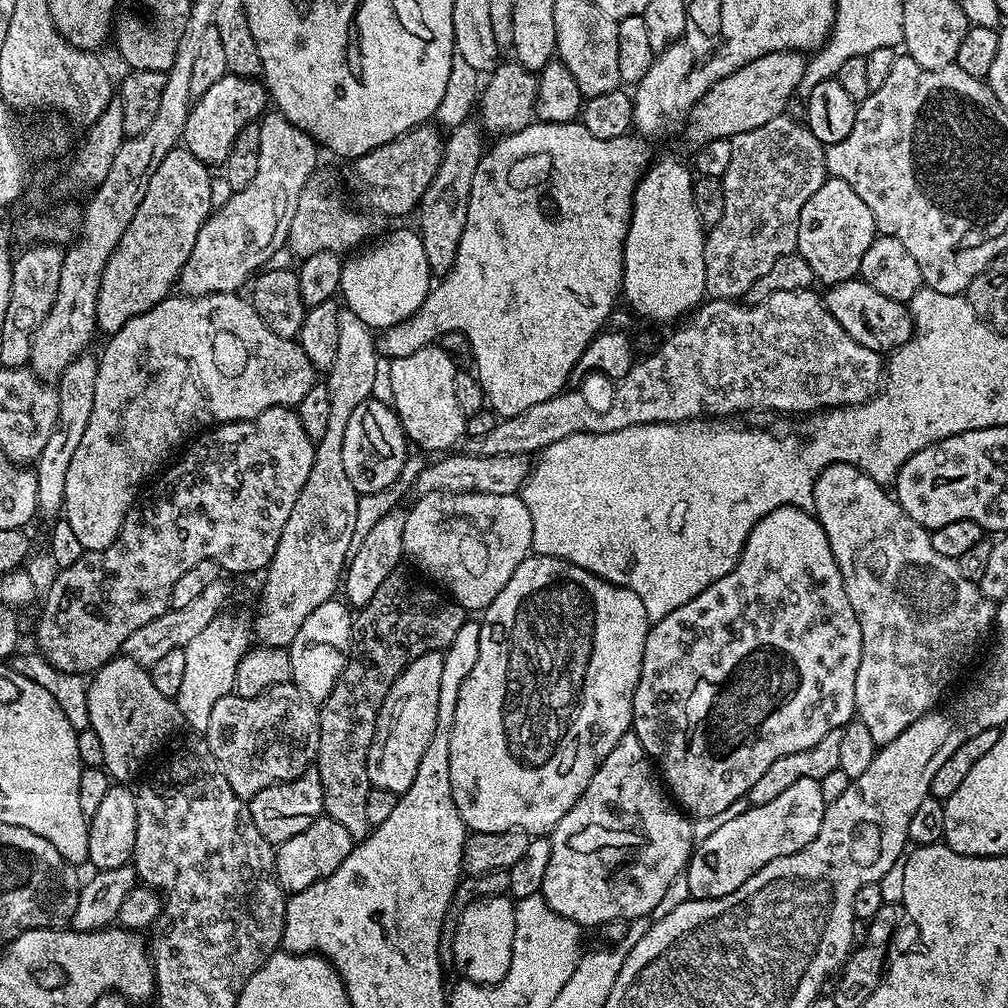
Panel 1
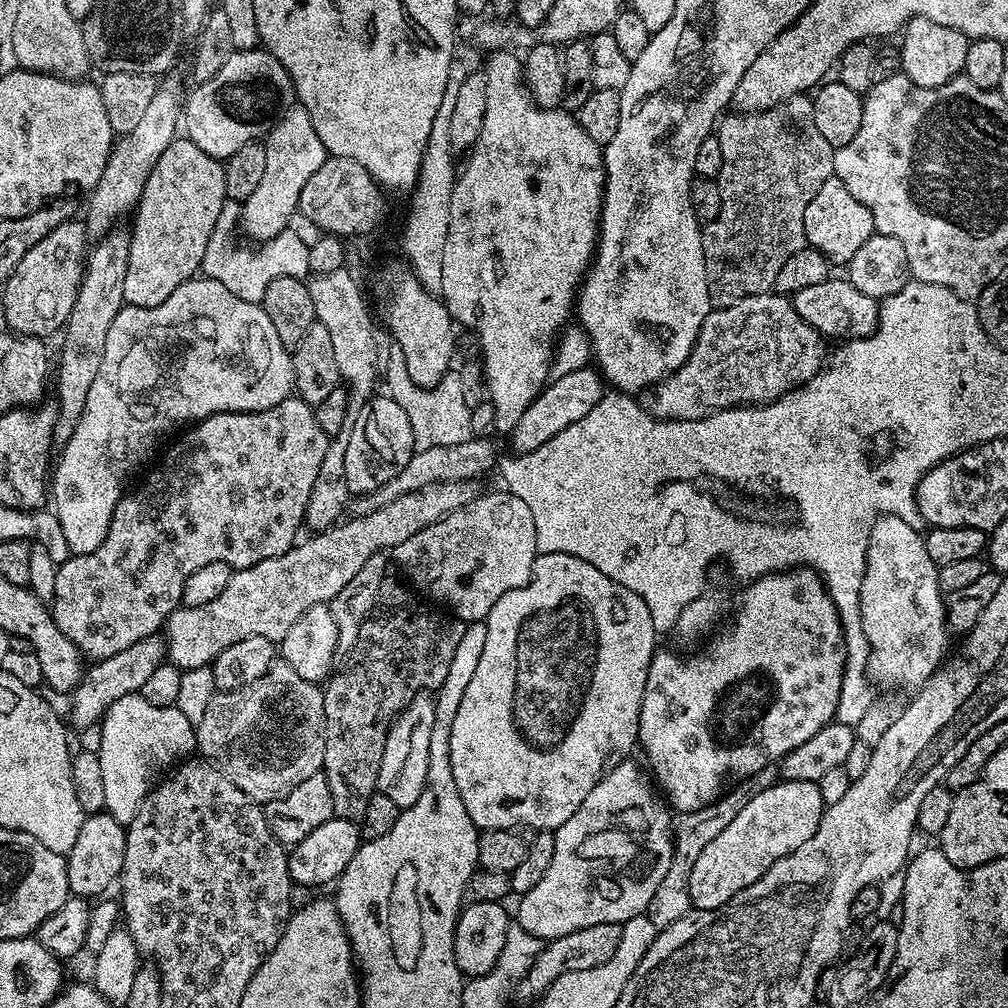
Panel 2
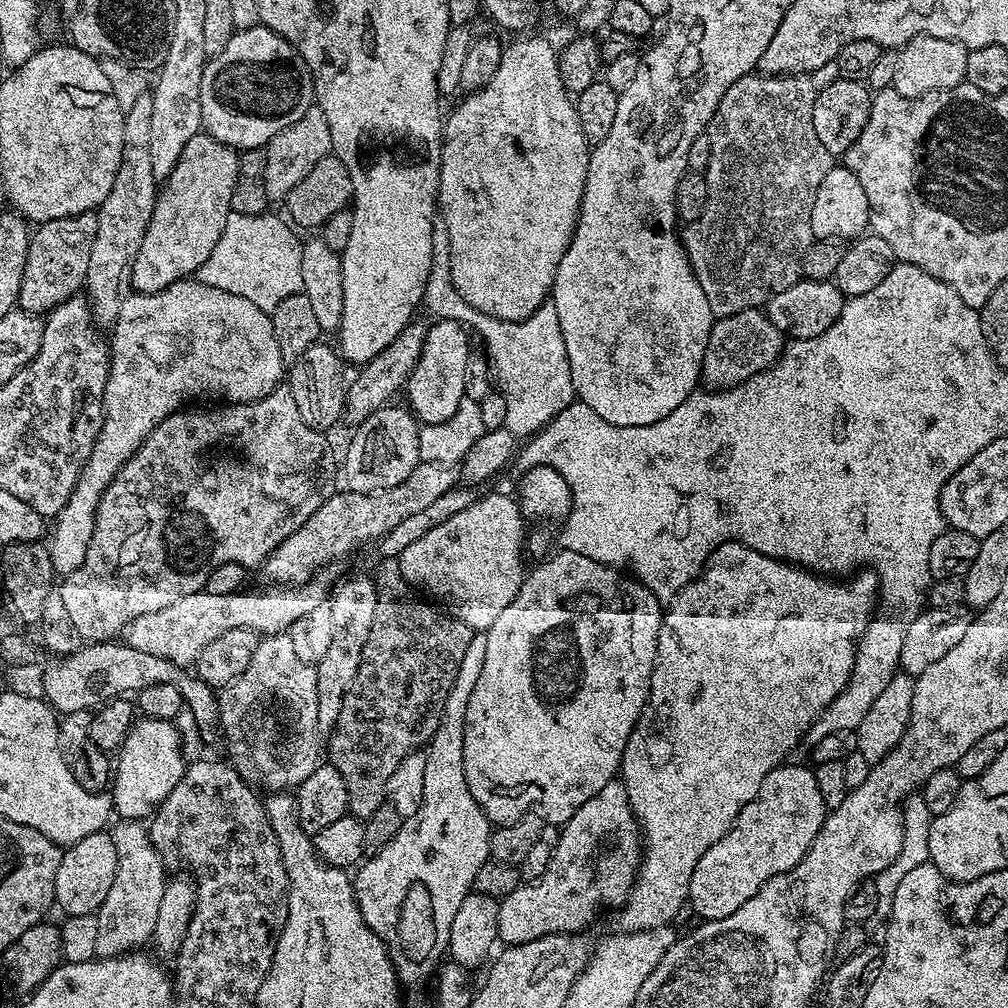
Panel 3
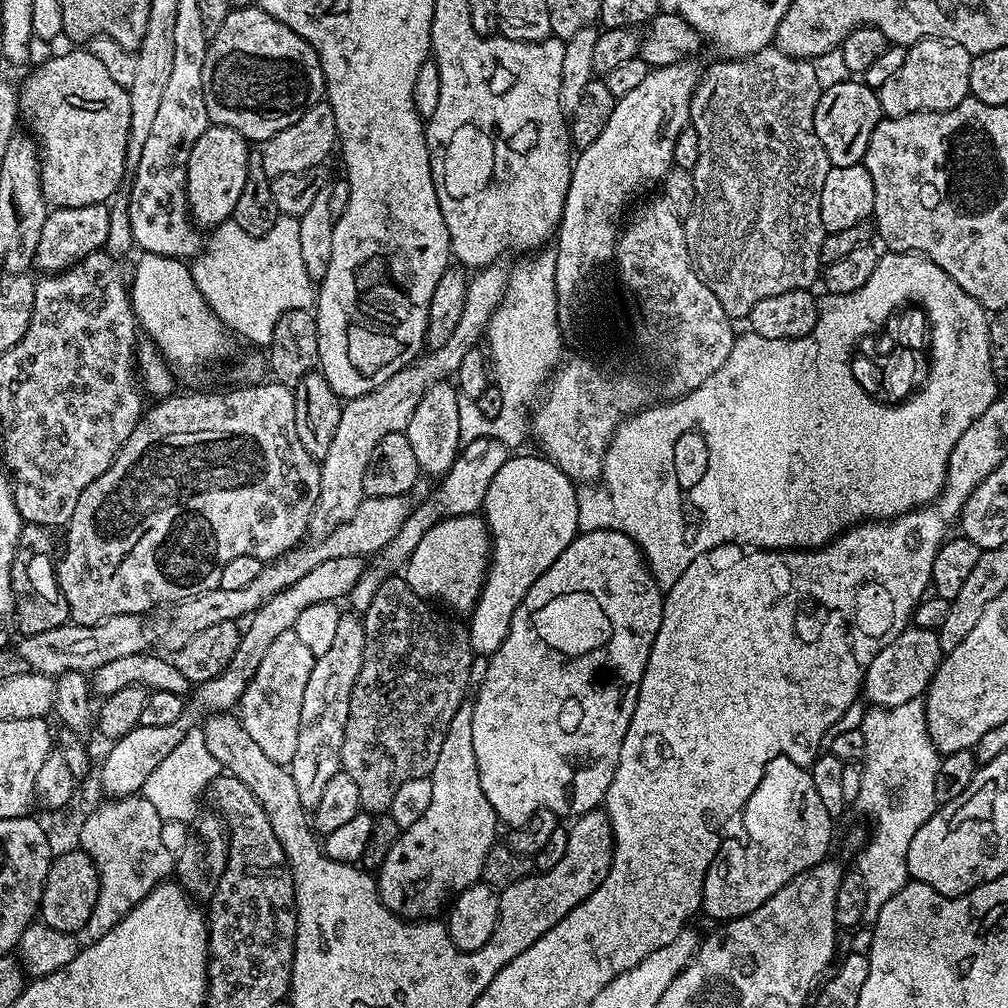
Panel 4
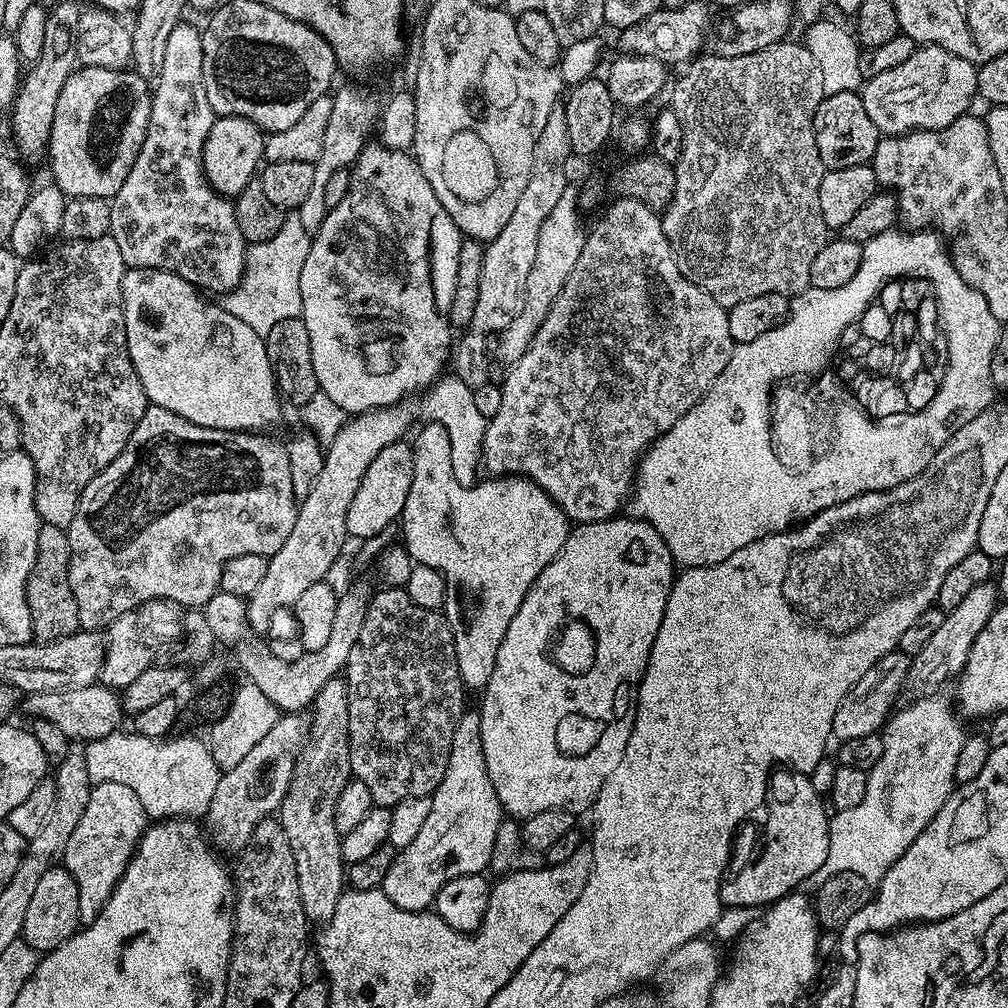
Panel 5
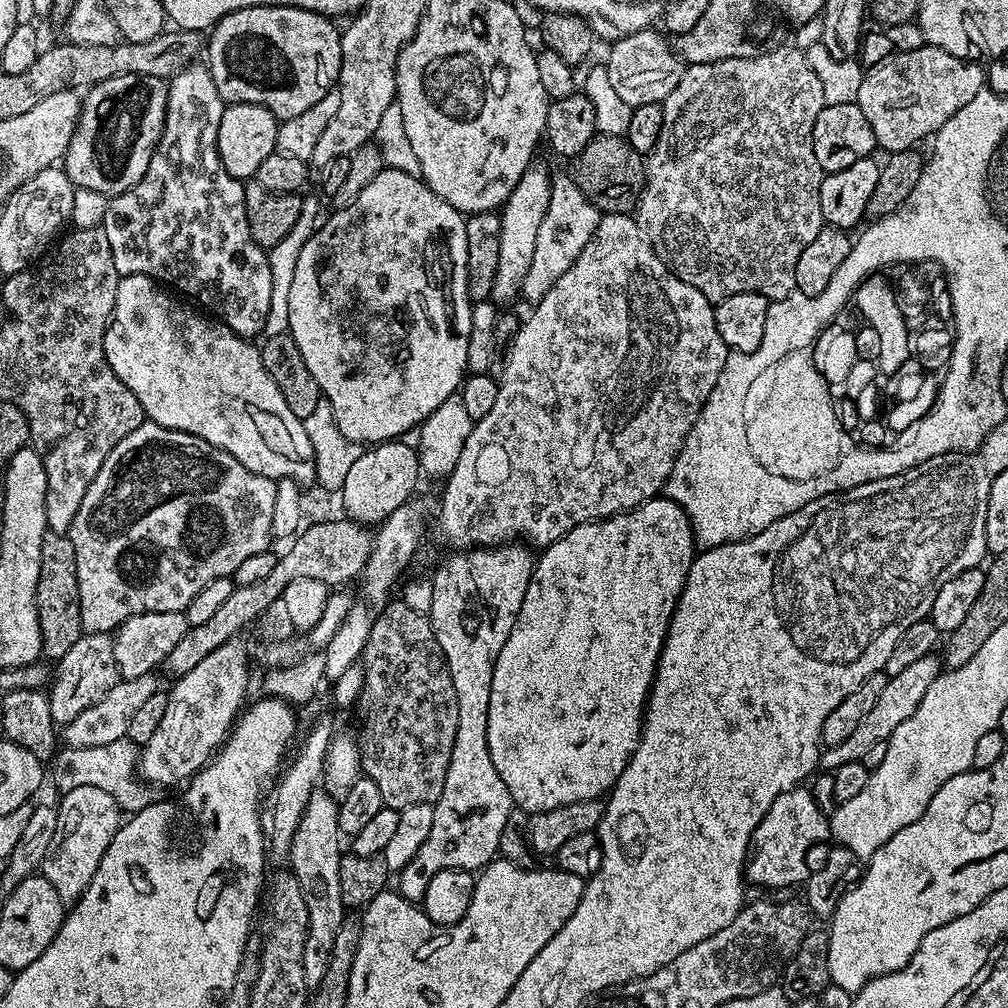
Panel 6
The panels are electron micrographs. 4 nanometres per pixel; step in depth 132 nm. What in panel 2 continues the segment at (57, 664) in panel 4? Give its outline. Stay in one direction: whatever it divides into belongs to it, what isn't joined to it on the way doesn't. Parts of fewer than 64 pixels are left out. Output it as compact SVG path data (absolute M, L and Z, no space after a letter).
M459 480L458 482L438 482L430 486L422 486L422 490L414 490L410 494L402 494L394 498L394 502L386 502L386 506L375 508L365 516L353 515L352 520L345 519L335 526L325 528L312 534L309 540L301 539L289 552L274 558L266 558L249 568L241 568L233 571L230 583L214 602L206 602L206 606L194 606L193 608L179 607L168 615L166 625L166 656L171 663L177 664L182 670L189 668L206 668L213 660L218 658L226 646L234 646L234 642L242 642L242 638L270 638L273 642L279 642L286 638L286 630L310 610L310 606L328 604L370 562L370 558L381 555L385 550L394 550L406 538L414 538L418 530L426 530L434 522L438 522L449 512L458 510L470 502L474 502L482 495L481 481Z

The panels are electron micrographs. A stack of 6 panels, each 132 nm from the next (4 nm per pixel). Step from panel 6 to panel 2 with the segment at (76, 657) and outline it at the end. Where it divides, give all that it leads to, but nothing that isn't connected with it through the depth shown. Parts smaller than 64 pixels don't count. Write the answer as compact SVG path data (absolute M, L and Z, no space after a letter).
M471 438L468 441L455 443L450 446L435 446L428 450L413 451L410 462L406 462L402 466L402 470L394 478L390 478L390 482L386 482L386 486L382 486L378 490L361 495L360 500L354 509L355 515L365 516L368 512L372 512L375 508L386 506L386 502L394 502L394 498L398 498L402 494L410 494L414 490L422 490L422 486L430 486L438 482L458 482L459 480L474 480L483 477L483 472L488 472L496 464L496 448L492 445L493 441L488 438Z

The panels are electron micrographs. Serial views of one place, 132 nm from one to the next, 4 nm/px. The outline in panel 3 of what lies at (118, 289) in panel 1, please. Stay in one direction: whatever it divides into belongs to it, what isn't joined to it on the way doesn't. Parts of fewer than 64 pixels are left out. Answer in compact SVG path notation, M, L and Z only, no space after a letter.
M201 130L197 136L186 142L186 150L178 158L172 173L162 182L156 194L154 214L150 214L150 226L146 226L146 238L138 249L138 258L134 258L132 287L136 292L161 292L174 282L187 280L196 274L222 235L226 218L232 211L230 194L234 194L234 182L238 178L237 149L218 142L218 138L209 136Z

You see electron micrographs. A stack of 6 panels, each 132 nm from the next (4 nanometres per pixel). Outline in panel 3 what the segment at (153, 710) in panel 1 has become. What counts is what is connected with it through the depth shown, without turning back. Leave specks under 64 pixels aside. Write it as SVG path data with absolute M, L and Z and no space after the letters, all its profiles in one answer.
M140 718L133 723L118 751L114 756L114 775L110 781L110 795L115 815L121 821L139 820L151 817L152 813L160 807L161 802L178 786L184 776L186 759L183 747L180 745L180 734L175 723L171 720L149 720Z

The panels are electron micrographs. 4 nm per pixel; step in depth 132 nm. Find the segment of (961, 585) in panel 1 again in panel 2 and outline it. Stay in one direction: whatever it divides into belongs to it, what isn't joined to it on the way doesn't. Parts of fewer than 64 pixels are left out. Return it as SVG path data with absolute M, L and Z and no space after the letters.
M880 516L870 530L866 570L860 591L860 613L862 630L872 651L868 659L868 678L877 689L915 690L924 687L924 683L944 663L949 651L950 629L946 619L946 596L940 591L940 569L930 554L926 554L924 536L916 531L913 525L902 522L902 518L897 516Z

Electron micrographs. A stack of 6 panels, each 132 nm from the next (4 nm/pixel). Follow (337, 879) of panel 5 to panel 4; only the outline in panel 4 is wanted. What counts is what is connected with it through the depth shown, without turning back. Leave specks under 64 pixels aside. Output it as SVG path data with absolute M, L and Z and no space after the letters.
M341 611L334 642L330 645L330 650L326 650L326 654L313 659L310 682L306 682L306 694L302 694L298 750L294 750L290 771L304 809L316 809L323 791L326 790L326 782L330 782L330 778L341 771L340 751L346 718L350 714L350 694L354 690L358 670L362 670L362 654L365 650L366 630L363 619L355 611Z

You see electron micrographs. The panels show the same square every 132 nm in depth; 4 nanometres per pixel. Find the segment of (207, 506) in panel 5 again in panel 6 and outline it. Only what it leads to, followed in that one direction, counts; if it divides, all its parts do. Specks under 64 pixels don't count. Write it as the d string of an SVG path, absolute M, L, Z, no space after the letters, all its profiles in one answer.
M145 422L138 430L130 430L114 450L102 462L102 470L90 482L86 490L86 498L82 498L82 506L78 506L78 514L74 514L74 522L67 536L74 542L74 558L78 562L78 598L82 606L82 626L85 633L107 632L120 627L122 621L143 612L184 612L194 598L212 580L231 577L238 570L238 565L253 554L269 551L273 543L272 523L274 522L274 498L276 497L276 481L262 474L254 474L221 448L210 446L202 438L194 434L186 434L178 430L170 430L161 424Z

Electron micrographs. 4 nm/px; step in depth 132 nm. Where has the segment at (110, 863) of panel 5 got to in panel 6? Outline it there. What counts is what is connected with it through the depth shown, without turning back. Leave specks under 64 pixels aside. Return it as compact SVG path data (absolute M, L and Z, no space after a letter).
M79 786L63 793L59 799L60 804L56 808L58 826L38 872L46 878L46 882L50 882L50 886L54 886L54 890L58 890L58 898L62 898L64 905L71 906L80 899L86 886L90 886L90 878L94 878L98 862L102 862L102 854L106 854L120 828L122 811L110 794L96 786Z

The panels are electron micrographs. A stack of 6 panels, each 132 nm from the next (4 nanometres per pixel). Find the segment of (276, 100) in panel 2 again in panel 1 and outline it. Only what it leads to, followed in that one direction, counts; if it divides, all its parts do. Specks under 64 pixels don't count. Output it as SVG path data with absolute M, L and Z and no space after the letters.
M231 74L218 78L218 82L214 82L206 94L195 97L186 118L183 147L206 165L223 165L230 154L230 146L234 146L234 138L238 138L240 131L248 124L257 123L269 104L268 90L259 79Z

